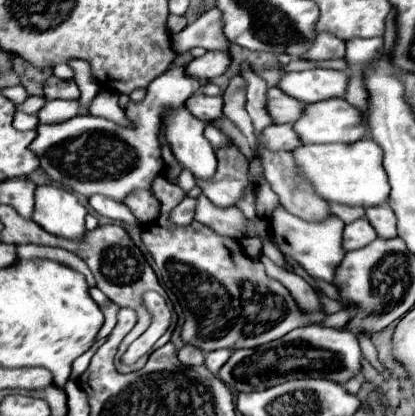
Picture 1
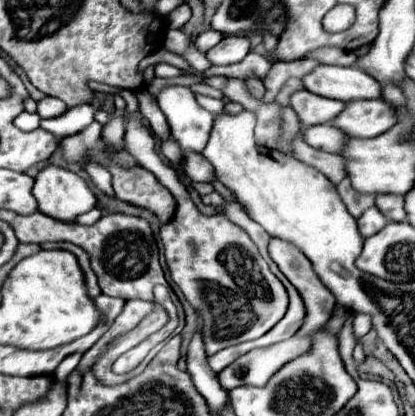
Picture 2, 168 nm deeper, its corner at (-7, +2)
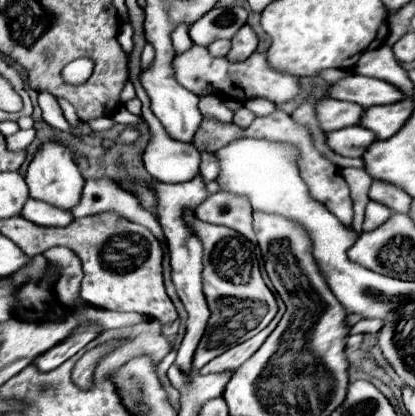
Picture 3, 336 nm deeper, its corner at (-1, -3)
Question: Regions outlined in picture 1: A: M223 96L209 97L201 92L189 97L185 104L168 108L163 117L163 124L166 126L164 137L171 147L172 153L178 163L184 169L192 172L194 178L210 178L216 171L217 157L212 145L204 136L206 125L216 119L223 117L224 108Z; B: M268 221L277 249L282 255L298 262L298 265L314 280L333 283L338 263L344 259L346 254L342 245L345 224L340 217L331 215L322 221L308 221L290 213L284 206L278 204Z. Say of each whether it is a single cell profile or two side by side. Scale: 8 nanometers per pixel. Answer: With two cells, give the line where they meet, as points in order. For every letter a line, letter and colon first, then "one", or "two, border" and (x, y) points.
A: two, border (185, 103), (185, 106), (206, 124)
B: one

